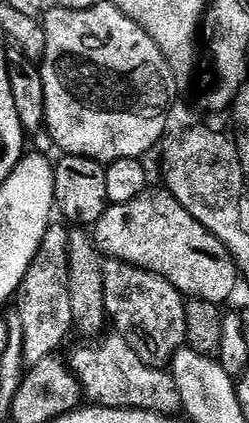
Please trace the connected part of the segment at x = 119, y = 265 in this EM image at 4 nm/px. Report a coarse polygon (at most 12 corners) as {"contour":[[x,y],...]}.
{"contour":[[126,261],[103,264],[111,323],[185,327],[186,298]]}

